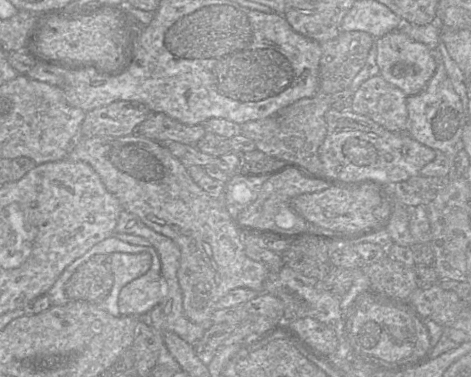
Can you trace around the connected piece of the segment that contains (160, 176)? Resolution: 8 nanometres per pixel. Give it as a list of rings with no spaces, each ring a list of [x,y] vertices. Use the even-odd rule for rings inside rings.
[[[132,134],[124,137],[78,136],[67,158],[88,163],[100,176],[106,189],[120,202],[123,210],[135,214],[147,227],[171,238],[180,248],[181,257],[177,279],[182,291],[185,316],[200,326],[210,326],[215,304],[236,288],[264,292],[269,269],[266,265],[248,258],[243,236],[223,210],[218,199],[212,198],[192,179],[186,167],[167,149],[165,144],[144,136]]]

